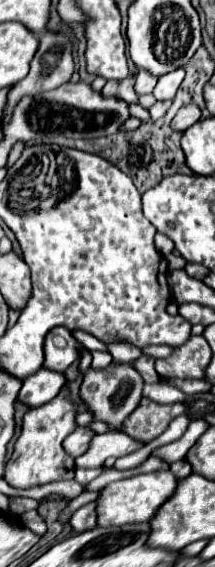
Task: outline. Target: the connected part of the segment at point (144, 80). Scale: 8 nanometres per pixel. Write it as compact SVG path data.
M139 70L135 82L135 90L138 94L151 94L157 83L157 78L145 70Z

